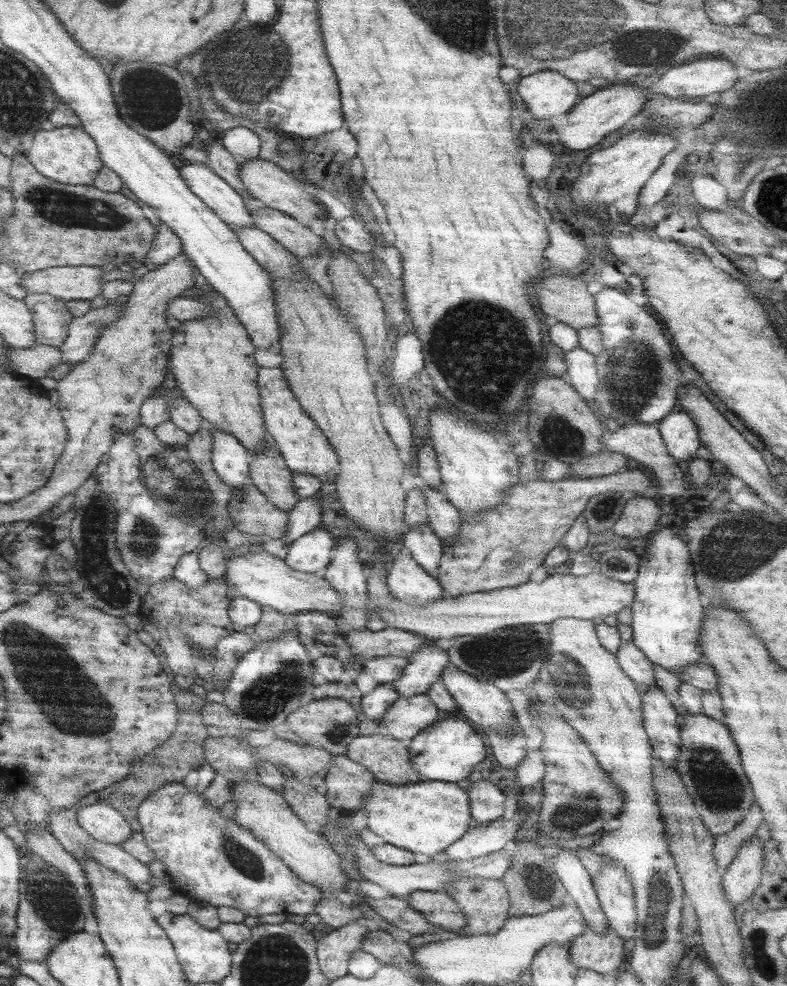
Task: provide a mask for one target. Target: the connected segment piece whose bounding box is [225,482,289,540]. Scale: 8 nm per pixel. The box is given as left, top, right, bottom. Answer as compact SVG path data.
M247 482L247 486L241 490L231 490L225 510L241 534L269 536L273 540L283 536L289 520L287 514L273 508L267 498L253 488L251 482Z

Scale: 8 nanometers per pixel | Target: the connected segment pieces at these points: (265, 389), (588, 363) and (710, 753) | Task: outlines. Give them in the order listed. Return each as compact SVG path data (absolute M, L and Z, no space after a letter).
M259 368L257 370L257 388L261 396L261 408L263 408L263 426L265 434L271 436L275 442L283 464L293 474L293 492L297 500L309 500L317 498L317 490L321 488L319 476L329 476L339 468L337 454L331 448L331 444L325 440L321 430L315 426L315 422L303 412L301 404L295 400L285 374L281 368Z
M575 348L565 354L565 376L563 380L585 400L593 400L597 396L597 386L599 386L599 376L597 376L597 366L595 366L595 356Z
M697 714L687 716L679 724L681 724L679 728L681 748L675 772L685 784L687 794L691 796L703 826L713 836L723 836L731 832L743 820L743 816L747 816L747 810L755 802L749 780L745 778L745 772L741 768L739 750L731 740L729 728L723 722Z

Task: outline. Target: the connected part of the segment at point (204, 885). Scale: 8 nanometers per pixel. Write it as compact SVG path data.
M181 782L149 792L135 812L143 842L165 866L175 892L189 900L215 908L237 908L245 916L259 918L261 914L287 914L287 902L289 914L313 914L315 904L323 898L319 888L303 882L261 840L241 828L235 816L223 816L223 808L207 802L201 792L187 790Z

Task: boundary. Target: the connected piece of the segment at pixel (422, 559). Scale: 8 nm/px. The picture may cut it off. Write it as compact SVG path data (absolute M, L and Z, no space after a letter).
M427 524L415 526L407 530L401 540L411 554L411 560L415 560L431 576L437 576L439 562L443 556L443 544L433 536L429 526Z

